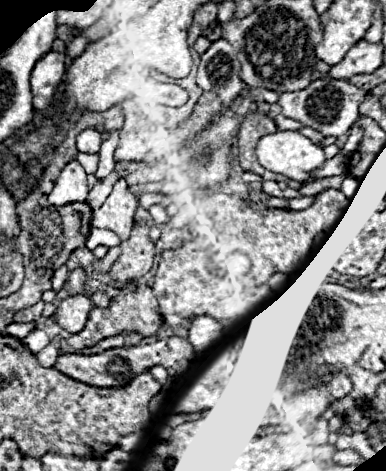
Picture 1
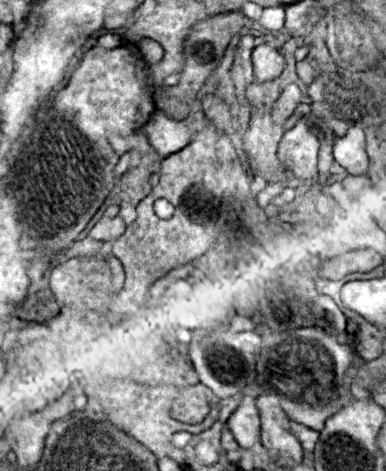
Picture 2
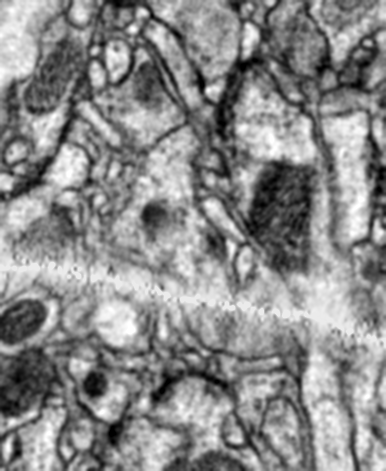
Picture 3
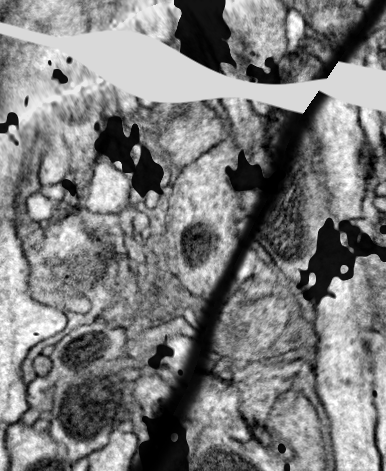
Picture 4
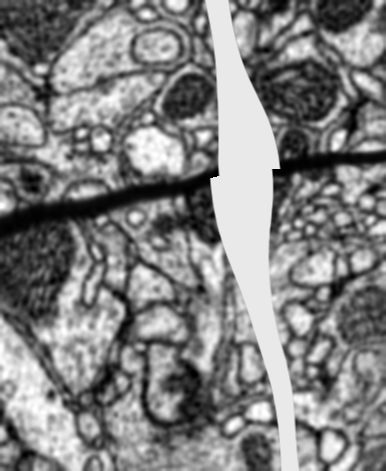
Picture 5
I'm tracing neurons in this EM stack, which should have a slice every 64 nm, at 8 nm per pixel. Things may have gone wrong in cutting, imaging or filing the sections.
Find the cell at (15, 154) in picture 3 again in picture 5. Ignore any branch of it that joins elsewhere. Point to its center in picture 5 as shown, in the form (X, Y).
(363, 260)

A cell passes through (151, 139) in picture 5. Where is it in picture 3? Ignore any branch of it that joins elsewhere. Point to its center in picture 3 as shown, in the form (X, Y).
(113, 324)

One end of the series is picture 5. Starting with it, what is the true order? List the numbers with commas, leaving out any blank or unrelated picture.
5, 2, 1, 4, 3

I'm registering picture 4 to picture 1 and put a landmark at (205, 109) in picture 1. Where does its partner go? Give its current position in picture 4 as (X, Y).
(109, 317)

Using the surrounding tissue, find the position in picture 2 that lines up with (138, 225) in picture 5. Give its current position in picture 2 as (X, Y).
(164, 199)

